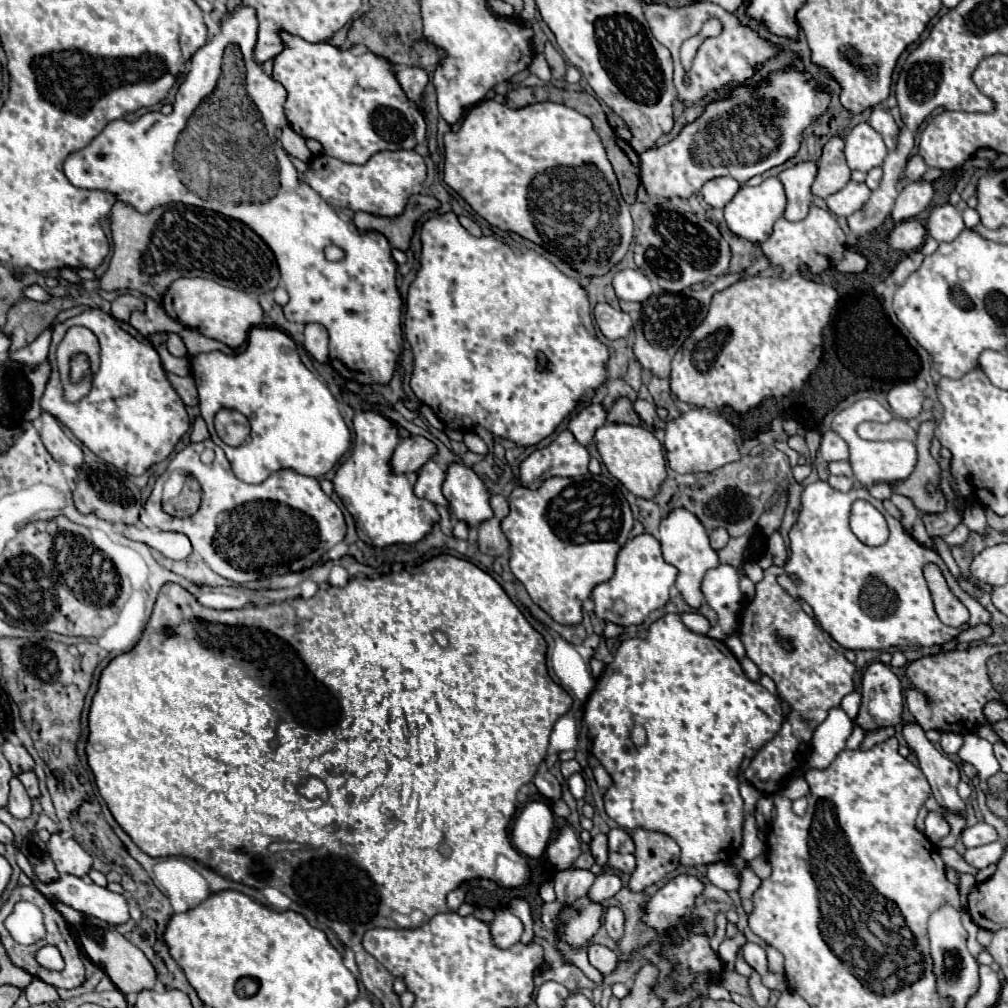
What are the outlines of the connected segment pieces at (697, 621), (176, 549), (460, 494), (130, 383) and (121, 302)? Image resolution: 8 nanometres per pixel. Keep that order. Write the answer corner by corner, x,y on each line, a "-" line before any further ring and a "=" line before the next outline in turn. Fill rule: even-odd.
689,611
689,613
681,613
681,621
687,629
695,631
695,633
701,633
705,635
709,631
709,621
705,615
697,613
697,611
=
135,525
125,527
125,537
133,539
133,541
141,541
153,549
157,549
159,553
163,553
169,559
185,559
193,553
193,545
189,541
189,537
185,537
183,533
167,533
167,531
159,531
159,529
137,529
=
451,463
443,483
443,495
449,501
451,513
477,527
481,521
493,517
489,505
489,491
483,479
465,463
=
91,309
73,319
63,321
53,329
53,337
55,339
49,347
47,357
51,365
51,377
41,397
43,411
51,413
59,419
61,425
69,427
71,433
97,457
131,475
143,475
153,463
165,461
173,453
181,435
189,431
191,419
185,411
183,401
171,387
153,345
149,341
139,341
121,325
117,325
111,315
99,309
-
73,325
83,325
91,329
101,345
101,365
91,379
91,393
77,405
71,405
63,399
59,373
53,365
53,355
57,347
55,339
59,335
63,339
67,329
=
119,295
111,305
111,315
119,321
129,321
129,315
133,311
145,311
145,301
137,299
133,295

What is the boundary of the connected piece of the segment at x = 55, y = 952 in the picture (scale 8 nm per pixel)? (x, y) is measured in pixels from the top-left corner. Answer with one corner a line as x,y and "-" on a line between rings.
53,945
41,947
41,949
37,951
35,959
37,959
37,963
39,963
41,967
45,967
45,969
49,969
49,971
61,971
61,969
65,967
59,949
53,947

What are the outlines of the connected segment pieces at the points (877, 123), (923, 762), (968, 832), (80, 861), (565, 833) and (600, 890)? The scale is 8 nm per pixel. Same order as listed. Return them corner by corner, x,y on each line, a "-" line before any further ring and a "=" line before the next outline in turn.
873,109
869,125
883,135
883,141
885,141
887,149
893,151
895,145
897,145
897,133
899,133
899,127
895,125
893,117
887,111
883,111
883,109
=
915,721
903,723
903,737
909,749
915,751
921,771
927,777
937,803
941,807
955,809
961,815
965,815
965,803
957,795
959,767
933,747
933,743
925,737
925,731
921,729
921,725
917,725
=
981,821
973,827
967,827
961,833
961,841
963,841
965,847
979,847
979,845
985,845
985,843
993,843
997,839
999,839
997,831
991,825
987,825
985,821
=
51,835
47,843
47,851
57,865
59,875
69,873
69,875
83,877
91,869
91,861
93,861
91,855
71,837
63,839
61,835
=
563,827
561,835
547,847
547,857
557,869
569,869
581,855
581,843
571,827
=
605,873
605,875
597,875
595,883
589,889
589,897
593,901
607,901
611,899
619,889
623,887
623,881
617,873

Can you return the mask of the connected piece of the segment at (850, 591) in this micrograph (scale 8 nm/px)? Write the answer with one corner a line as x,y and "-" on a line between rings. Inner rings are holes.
815,481
807,485
801,495
799,517
789,531
789,559
783,569
795,571
799,583
793,583
787,573
779,575
777,583
793,599
803,599
809,603
823,631
827,631
845,649
883,651
895,645
933,647
955,639
959,633
975,625
991,621
991,613
959,587
959,581
947,569
939,553
915,541
905,531
901,521
893,519
885,511
883,503
871,497
865,487
843,493
833,489
827,481
-
857,499
869,501
885,515
891,535
881,547
869,547
861,543
849,529
849,511
-
931,561
941,567
951,591
971,613
971,619
959,629
947,627
935,613
933,599
923,577
923,565

